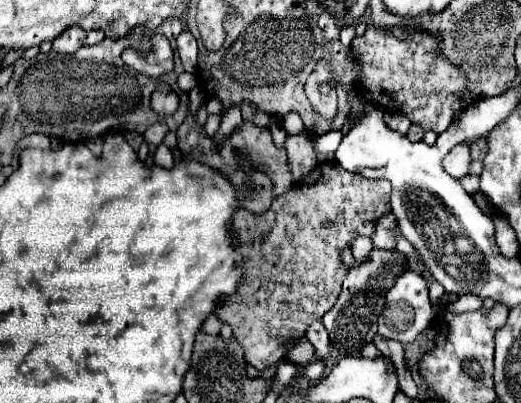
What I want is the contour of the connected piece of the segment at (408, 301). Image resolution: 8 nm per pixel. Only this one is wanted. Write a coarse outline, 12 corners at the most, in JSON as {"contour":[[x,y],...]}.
{"contour":[[402,273],[386,293],[378,335],[412,343],[434,319],[428,285]]}

